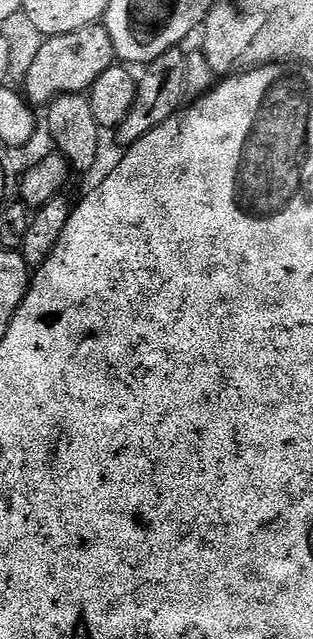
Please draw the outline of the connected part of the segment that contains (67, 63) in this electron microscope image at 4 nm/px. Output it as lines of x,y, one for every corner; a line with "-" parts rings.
103,24
82,27
66,35
49,37
28,65
22,93
33,106
44,107
62,93
84,93
117,60
114,43

